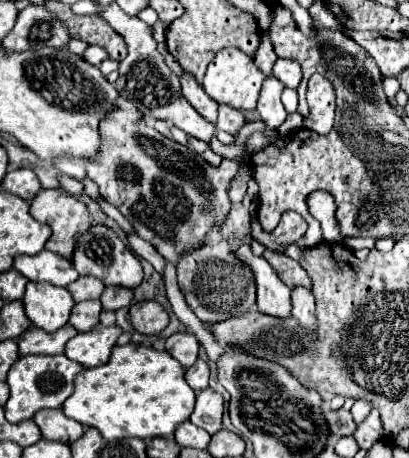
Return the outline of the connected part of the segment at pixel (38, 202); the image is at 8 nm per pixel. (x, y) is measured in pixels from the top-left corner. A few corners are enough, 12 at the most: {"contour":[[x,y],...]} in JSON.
{"contour":[[40,190],[30,204],[52,228],[46,248],[68,258],[92,226],[84,202],[64,190]]}

